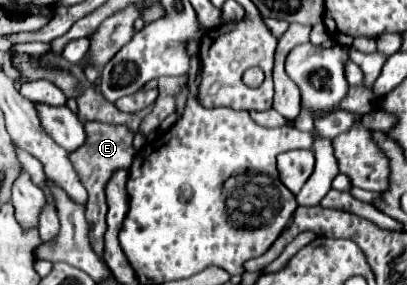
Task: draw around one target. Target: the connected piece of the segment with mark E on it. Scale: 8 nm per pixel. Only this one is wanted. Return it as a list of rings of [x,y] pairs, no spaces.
[[[89,122],[85,124],[87,140],[85,144],[69,154],[69,160],[79,174],[81,184],[89,192],[89,202],[87,202],[87,212],[85,216],[89,218],[89,240],[93,250],[103,256],[103,234],[107,230],[105,224],[105,214],[107,214],[107,202],[105,202],[105,184],[111,178],[111,174],[119,168],[129,168],[133,158],[135,158],[135,148],[133,148],[133,130],[127,126],[113,126],[113,124],[101,124],[101,122]]]

